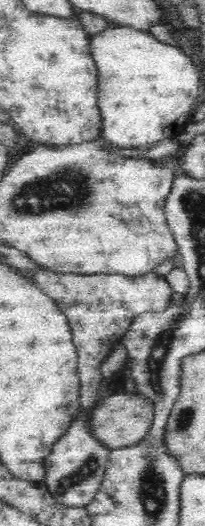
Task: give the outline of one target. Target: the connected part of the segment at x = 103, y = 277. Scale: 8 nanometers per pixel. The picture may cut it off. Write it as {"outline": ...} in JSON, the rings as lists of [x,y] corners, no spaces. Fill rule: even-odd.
{"outline":[[[37,268],[30,276],[43,293],[49,293],[57,306],[69,320],[73,343],[79,352],[79,377],[81,377],[81,412],[92,406],[101,383],[101,364],[129,329],[135,316],[154,311],[163,313],[173,305],[175,291],[169,286],[165,276],[153,270],[140,276],[121,274],[95,274],[92,276],[75,273],[57,273],[45,268]]]}

